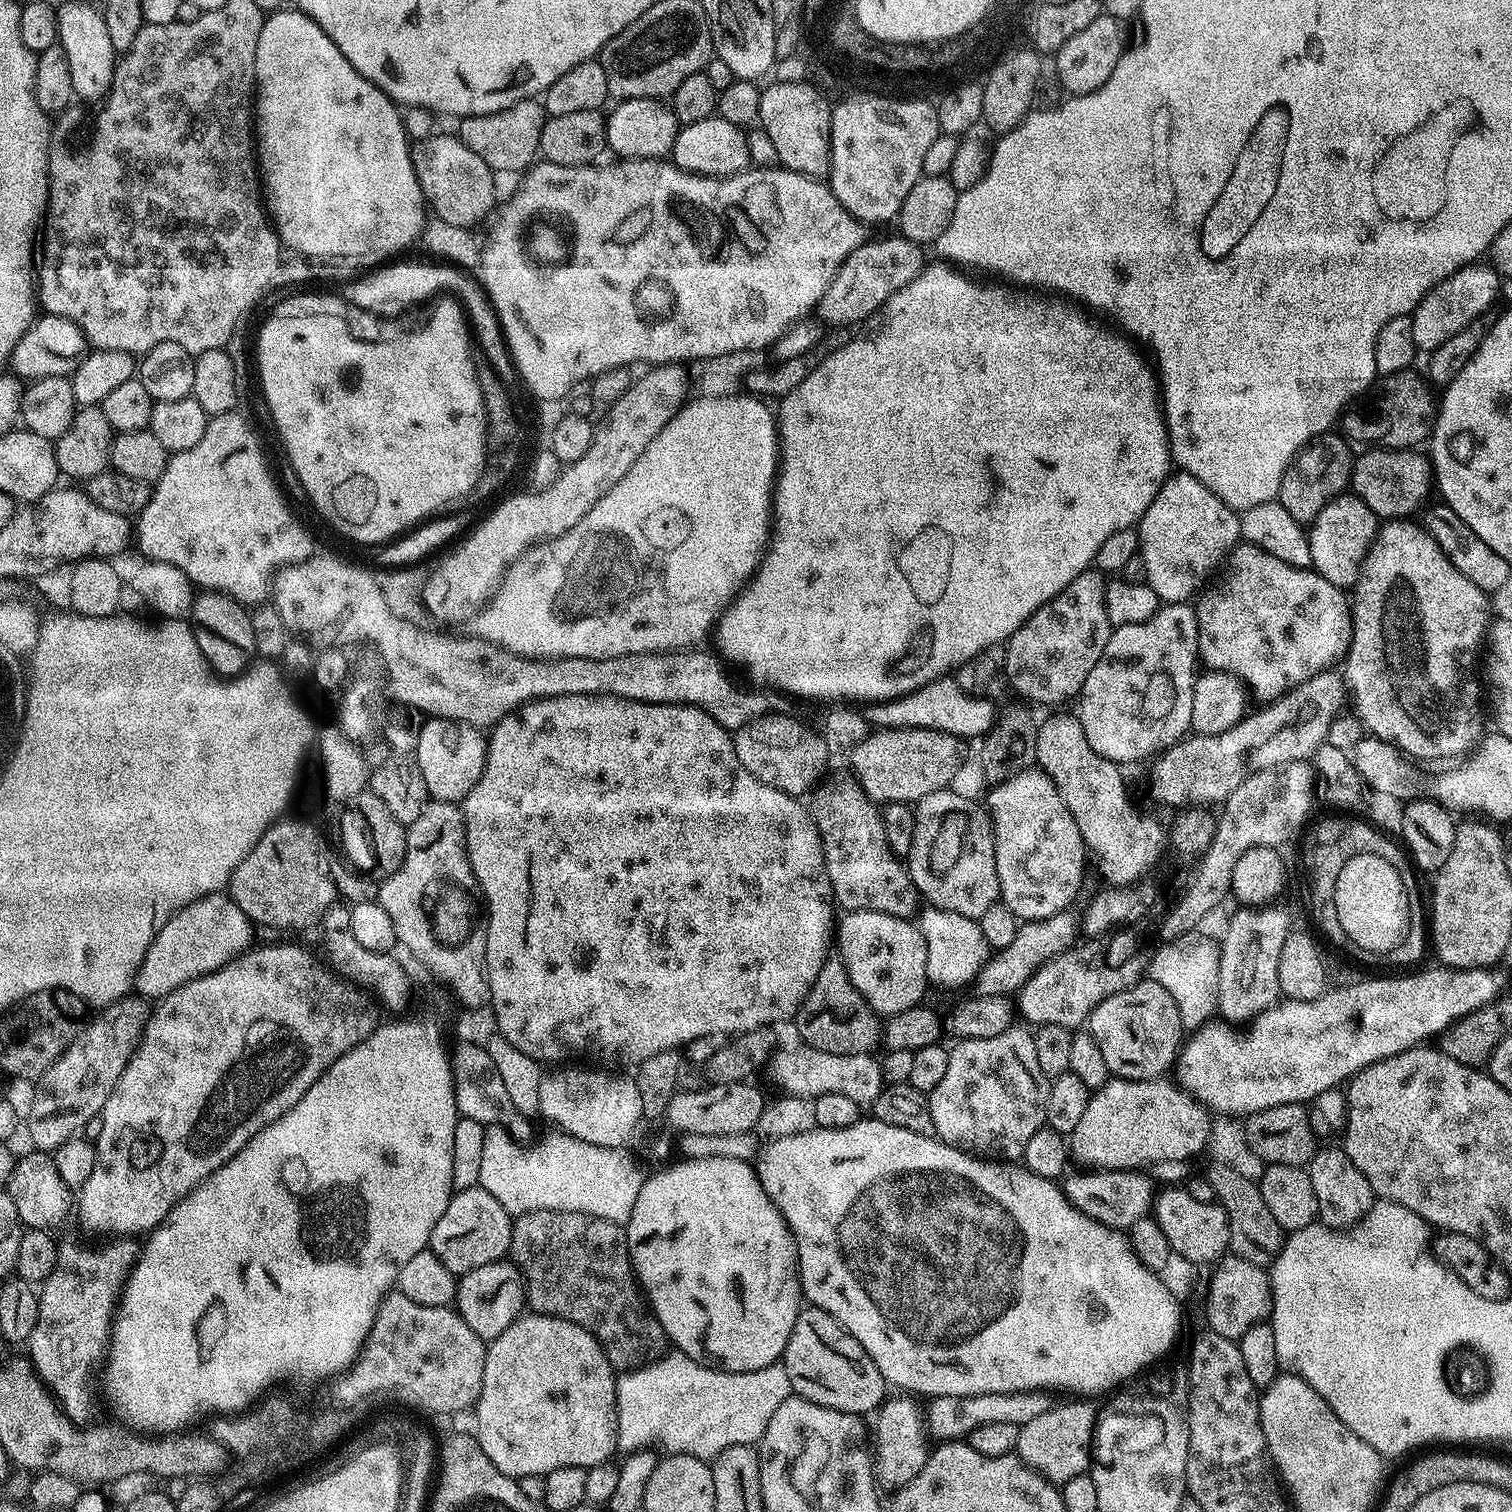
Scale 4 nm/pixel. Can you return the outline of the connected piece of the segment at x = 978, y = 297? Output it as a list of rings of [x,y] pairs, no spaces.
[[[939,262],[939,263],[940,263],[940,264],[932,264],[932,263],[929,263],[929,264],[928,264],[928,265],[927,265],[927,266],[926,266],[926,267],[925,267],[925,268],[924,268],[924,269],[923,269],[923,270],[922,270],[922,271],[921,271],[921,272],[919,272],[919,273],[918,273],[918,275],[916,275],[916,276],[915,276],[915,278],[913,278],[913,280],[912,280],[912,281],[910,281],[910,283],[909,283],[909,284],[907,284],[907,285],[906,285],[906,286],[902,286],[902,290],[898,290],[898,291],[897,291],[897,292],[893,292],[893,294],[892,294],[892,297],[891,297],[891,298],[889,298],[889,300],[888,300],[888,301],[886,301],[886,302],[885,302],[885,303],[884,303],[884,305],[883,305],[883,306],[881,306],[881,307],[880,307],[880,308],[879,308],[879,310],[877,310],[877,311],[876,311],[876,313],[874,313],[874,315],[872,315],[872,316],[869,316],[869,317],[868,317],[868,319],[867,319],[867,321],[866,321],[866,323],[865,323],[865,324],[864,324],[864,325],[863,325],[863,328],[864,328],[864,327],[865,327],[865,328],[864,328],[864,332],[860,332],[860,333],[858,333],[858,334],[857,334],[857,336],[856,336],[856,337],[854,337],[854,338],[853,338],[853,340],[848,340],[848,341],[846,341],[846,342],[845,342],[845,344],[844,344],[844,345],[842,345],[842,346],[841,346],[841,348],[836,348],[836,349],[834,349],[834,350],[833,350],[833,352],[832,352],[832,353],[830,353],[830,354],[829,354],[829,356],[828,356],[828,357],[826,357],[826,358],[825,358],[825,360],[824,360],[824,361],[822,361],[822,362],[821,362],[821,364],[820,364],[820,365],[818,365],[818,366],[817,366],[817,368],[812,368],[812,369],[810,369],[810,370],[809,370],[809,372],[808,372],[808,373],[806,373],[806,374],[805,374],[805,373],[803,373],[803,375],[801,375],[801,376],[800,376],[800,381],[799,381],[799,382],[798,382],[798,386],[794,386],[794,390],[790,390],[790,391],[789,391],[789,392],[788,392],[788,393],[787,393],[787,394],[786,394],[786,395],[785,395],[785,396],[783,396],[783,397],[782,397],[782,399],[781,399],[781,400],[780,400],[780,401],[779,401],[779,404],[780,404],[780,412],[779,412],[779,408],[778,408],[778,471],[777,471],[777,473],[776,473],[776,477],[775,477],[775,479],[774,479],[774,487],[773,487],[773,489],[772,489],[772,496],[771,496],[771,499],[770,499],[770,508],[771,508],[771,511],[772,511],[772,512],[773,512],[773,513],[774,513],[774,531],[773,531],[773,532],[772,532],[772,533],[771,533],[771,536],[770,536],[770,539],[769,539],[769,540],[768,540],[768,541],[767,541],[767,544],[766,544],[766,551],[765,551],[765,552],[764,552],[764,553],[763,553],[763,555],[761,555],[761,556],[760,556],[760,558],[759,558],[759,560],[758,560],[758,563],[757,563],[757,565],[756,565],[756,567],[755,567],[755,569],[754,569],[754,571],[753,571],[753,572],[752,572],[752,573],[751,573],[751,576],[750,576],[750,579],[749,579],[749,580],[748,580],[748,581],[747,581],[747,583],[745,583],[745,584],[744,584],[744,585],[743,585],[743,587],[741,587],[741,588],[740,588],[740,589],[739,589],[739,591],[737,591],[737,592],[736,592],[736,593],[735,593],[735,596],[734,596],[734,599],[733,599],[733,600],[732,600],[732,601],[731,601],[731,603],[729,603],[729,604],[728,604],[728,605],[727,605],[727,607],[725,607],[725,608],[724,608],[724,609],[723,609],[723,611],[721,611],[721,612],[720,612],[720,613],[719,613],[719,616],[718,616],[718,619],[717,619],[717,620],[716,620],[716,621],[715,621],[715,624],[714,624],[714,632],[715,632],[715,628],[716,628],[716,648],[717,648],[717,649],[716,649],[716,648],[715,648],[715,651],[716,651],[716,652],[717,652],[717,653],[719,653],[719,655],[720,655],[720,656],[721,656],[721,657],[723,657],[723,659],[724,659],[724,660],[725,660],[725,661],[727,661],[727,663],[728,663],[728,660],[729,660],[729,662],[730,662],[730,663],[732,663],[732,664],[745,664],[745,666],[746,666],[746,667],[748,667],[748,676],[749,676],[749,678],[750,678],[750,679],[752,679],[752,680],[753,680],[753,682],[754,682],[754,683],[756,683],[756,684],[765,684],[765,686],[766,686],[766,687],[768,687],[768,688],[777,688],[777,690],[778,690],[778,691],[780,691],[780,692],[785,692],[785,694],[786,694],[786,695],[788,695],[788,696],[801,696],[801,698],[802,698],[802,699],[804,699],[804,700],[838,700],[838,701],[834,701],[834,702],[852,702],[852,701],[848,701],[848,700],[857,700],[857,702],[858,702],[858,703],[860,703],[860,704],[858,704],[858,703],[856,703],[856,704],[857,704],[857,705],[860,705],[860,706],[867,706],[867,705],[870,705],[870,704],[878,704],[878,703],[881,703],[881,702],[883,702],[883,701],[885,701],[885,700],[897,700],[897,699],[898,699],[898,698],[899,698],[899,696],[905,696],[905,695],[906,695],[906,694],[910,694],[910,693],[911,693],[911,692],[913,692],[913,691],[914,691],[914,690],[918,690],[918,689],[919,689],[919,688],[921,688],[921,687],[922,687],[922,686],[926,686],[926,685],[927,685],[927,684],[929,684],[929,683],[930,683],[930,682],[934,682],[934,681],[935,681],[935,680],[939,680],[939,679],[941,679],[941,678],[944,678],[944,677],[947,677],[947,676],[948,676],[948,675],[949,675],[949,674],[952,674],[952,673],[955,673],[955,671],[956,671],[956,669],[957,669],[957,668],[960,668],[960,667],[961,667],[961,666],[963,666],[963,665],[964,665],[964,664],[965,664],[965,663],[966,663],[966,662],[970,662],[970,658],[974,658],[974,654],[978,654],[978,653],[979,653],[979,652],[981,652],[981,651],[982,651],[982,650],[986,650],[986,649],[987,649],[987,648],[989,648],[989,647],[990,647],[990,646],[994,646],[994,645],[995,645],[995,644],[1004,644],[1004,643],[1005,643],[1005,641],[1007,641],[1007,639],[1008,639],[1008,637],[1009,637],[1009,636],[1012,636],[1012,635],[1013,635],[1013,634],[1015,634],[1015,632],[1017,632],[1017,631],[1018,631],[1018,629],[1019,629],[1019,628],[1020,628],[1020,627],[1022,627],[1022,626],[1023,626],[1023,625],[1024,625],[1024,624],[1025,624],[1025,622],[1027,622],[1027,620],[1029,620],[1029,618],[1031,618],[1031,617],[1032,617],[1032,616],[1033,616],[1033,615],[1034,615],[1034,613],[1036,613],[1036,612],[1037,612],[1037,611],[1038,611],[1038,609],[1040,609],[1040,608],[1041,608],[1041,607],[1042,607],[1042,606],[1043,606],[1043,604],[1045,604],[1045,603],[1046,603],[1046,602],[1050,602],[1050,601],[1051,601],[1051,600],[1052,600],[1052,599],[1053,599],[1053,598],[1054,598],[1054,597],[1056,597],[1056,596],[1057,596],[1057,595],[1058,595],[1058,594],[1062,594],[1062,590],[1066,590],[1066,586],[1070,586],[1070,582],[1074,582],[1074,578],[1078,578],[1078,574],[1082,574],[1082,573],[1083,573],[1083,572],[1087,572],[1087,571],[1089,571],[1089,569],[1091,569],[1091,568],[1092,568],[1092,567],[1093,567],[1093,564],[1094,564],[1094,561],[1095,561],[1095,558],[1096,558],[1096,555],[1097,555],[1097,554],[1098,554],[1098,546],[1102,546],[1102,542],[1106,542],[1106,538],[1110,538],[1110,534],[1118,534],[1118,530],[1126,530],[1126,529],[1127,529],[1127,528],[1130,528],[1130,527],[1133,527],[1133,525],[1135,525],[1135,524],[1136,524],[1136,523],[1137,523],[1137,522],[1139,522],[1139,521],[1140,521],[1140,519],[1142,519],[1142,518],[1143,518],[1143,517],[1144,517],[1144,515],[1145,515],[1145,514],[1146,514],[1146,510],[1147,510],[1147,509],[1148,509],[1148,507],[1149,507],[1149,506],[1150,506],[1150,502],[1154,502],[1154,494],[1158,494],[1158,490],[1162,490],[1162,486],[1163,486],[1163,485],[1164,485],[1164,484],[1165,484],[1165,483],[1166,483],[1166,481],[1168,481],[1168,478],[1169,478],[1169,475],[1170,475],[1170,473],[1171,473],[1171,472],[1172,472],[1172,471],[1173,471],[1173,468],[1174,468],[1174,461],[1173,461],[1173,458],[1172,458],[1172,450],[1171,450],[1171,448],[1169,448],[1169,447],[1168,447],[1168,426],[1167,426],[1167,424],[1165,424],[1165,423],[1164,423],[1164,410],[1163,410],[1163,407],[1162,407],[1162,389],[1161,389],[1161,387],[1160,387],[1160,385],[1159,385],[1159,383],[1158,383],[1158,376],[1157,376],[1157,373],[1156,373],[1156,372],[1155,372],[1155,371],[1154,371],[1154,368],[1153,368],[1153,365],[1152,365],[1152,364],[1151,364],[1151,363],[1149,363],[1149,361],[1148,361],[1148,364],[1149,364],[1149,365],[1148,365],[1148,364],[1147,364],[1147,362],[1146,362],[1146,361],[1144,361],[1144,356],[1143,356],[1143,354],[1142,354],[1142,353],[1140,353],[1140,352],[1139,352],[1139,350],[1140,350],[1140,351],[1141,351],[1141,349],[1140,349],[1140,348],[1139,348],[1139,347],[1137,347],[1137,345],[1136,345],[1136,344],[1135,344],[1135,343],[1133,343],[1133,341],[1132,341],[1132,340],[1131,340],[1131,339],[1129,339],[1129,337],[1128,337],[1128,336],[1127,336],[1127,335],[1124,335],[1124,334],[1121,334],[1121,336],[1119,336],[1119,334],[1118,334],[1118,333],[1116,333],[1116,332],[1115,332],[1115,330],[1114,330],[1114,329],[1112,329],[1112,328],[1107,328],[1107,326],[1106,326],[1106,325],[1104,325],[1104,324],[1099,324],[1099,322],[1098,322],[1098,321],[1096,321],[1096,320],[1091,320],[1091,318],[1090,318],[1090,317],[1088,317],[1088,316],[1087,316],[1087,314],[1086,314],[1086,313],[1084,313],[1084,312],[1083,312],[1083,311],[1085,311],[1085,309],[1084,309],[1084,308],[1083,308],[1083,307],[1080,307],[1080,306],[1077,306],[1077,305],[1076,305],[1076,304],[1075,304],[1075,303],[1073,303],[1073,301],[1072,301],[1072,300],[1071,300],[1071,299],[1068,299],[1068,298],[1057,298],[1057,297],[1056,297],[1056,296],[1055,296],[1055,295],[1052,295],[1052,294],[1046,294],[1046,295],[1050,295],[1050,296],[1031,296],[1031,294],[1030,294],[1030,293],[1028,293],[1028,292],[1019,292],[1019,290],[1018,290],[1018,289],[1016,289],[1016,288],[1019,288],[1019,287],[1016,287],[1016,286],[1006,286],[1006,287],[1010,287],[1010,288],[1003,288],[1003,286],[1002,286],[1002,285],[1000,285],[1000,284],[979,284],[979,282],[978,282],[978,281],[976,281],[976,280],[971,280],[971,278],[970,278],[970,277],[968,277],[968,276],[963,276],[963,274],[962,274],[962,273],[960,273],[960,272],[963,272],[963,271],[961,271],[961,269],[960,269],[960,268],[959,268],[959,267],[956,267],[956,266],[953,266],[953,265],[952,265],[952,264],[951,264],[951,263],[948,263],[948,262]]]

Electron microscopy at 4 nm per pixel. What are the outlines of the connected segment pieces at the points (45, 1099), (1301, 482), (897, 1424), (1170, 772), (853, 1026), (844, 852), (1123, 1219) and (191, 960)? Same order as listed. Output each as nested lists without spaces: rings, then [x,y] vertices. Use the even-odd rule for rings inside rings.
[[[129,994],[115,1004],[97,1011],[95,1015],[96,1021],[93,1024],[85,1023],[81,1027],[74,1042],[35,1085],[36,1093],[32,1096],[28,1116],[26,1112],[26,1132],[28,1128],[33,1149],[55,1153],[62,1142],[84,1129],[91,1117],[103,1113],[118,1078],[122,1078],[144,1036],[150,1004],[139,995]]]
[[[1329,430],[1323,436],[1315,437],[1308,441],[1296,454],[1291,466],[1282,474],[1279,502],[1290,510],[1290,515],[1299,524],[1311,525],[1312,520],[1336,496],[1341,495],[1349,487],[1352,479],[1352,465],[1354,452],[1349,441],[1343,435]]]
[[[912,1398],[900,1399],[904,1400],[885,1399],[874,1416],[874,1419],[876,1419],[876,1428],[874,1424],[874,1459],[872,1462],[872,1473],[876,1475],[877,1489],[883,1490],[888,1494],[898,1491],[902,1486],[906,1486],[906,1482],[910,1482],[910,1478],[914,1478],[914,1474],[918,1474],[918,1470],[922,1470],[922,1466],[926,1462],[930,1451],[930,1444],[924,1441],[926,1432],[921,1411],[919,1414],[916,1410],[915,1402],[917,1403],[917,1401]]]
[[[1339,671],[1319,672],[1314,678],[1302,682],[1297,688],[1291,688],[1277,700],[1261,707],[1264,708],[1261,712],[1256,712],[1253,716],[1252,713],[1245,715],[1244,719],[1222,734],[1189,735],[1151,765],[1153,798],[1164,804],[1184,804],[1183,806],[1199,803],[1198,800],[1223,802],[1230,794],[1234,794],[1234,790],[1238,790],[1238,786],[1246,777],[1253,776],[1256,772],[1267,768],[1281,768],[1283,764],[1299,760],[1311,761],[1327,741],[1328,727],[1345,711],[1344,696],[1346,700],[1346,681]]]
[[[839,958],[825,960],[814,986],[806,994],[794,1017],[799,1039],[814,1050],[826,1050],[826,1054],[872,1054],[882,1040],[882,1020],[872,1011],[862,996],[854,990],[844,963]]]
[[[840,772],[837,776],[829,775],[810,796],[812,821],[816,823],[824,847],[824,861],[832,887],[832,899],[839,907],[841,904],[844,912],[877,912],[912,920],[922,904],[920,891],[914,886],[905,861],[897,856],[894,850],[890,850],[890,842],[886,842],[884,818],[876,801],[868,797],[855,775],[845,772]]]
[[[1088,1170],[1085,1176],[1065,1175],[1062,1187],[1065,1196],[1075,1208],[1082,1210],[1090,1218],[1102,1222],[1111,1228],[1131,1230],[1138,1218],[1149,1215],[1153,1211],[1154,1201],[1158,1195],[1157,1181],[1144,1170]]]
[[[223,891],[212,892],[209,896],[190,902],[190,906],[173,914],[170,922],[166,922],[166,926],[158,930],[154,942],[150,942],[150,950],[146,950],[146,958],[142,958],[142,966],[136,975],[135,991],[141,997],[156,1002],[170,995],[174,990],[178,990],[178,986],[199,976],[216,972],[253,947],[252,931],[254,931],[252,921],[246,914],[242,914],[242,910],[232,901],[231,896]]]

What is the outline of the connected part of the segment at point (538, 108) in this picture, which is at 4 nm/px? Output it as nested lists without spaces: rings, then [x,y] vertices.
[[[539,99],[519,100],[514,106],[506,106],[497,112],[482,114],[481,116],[465,116],[459,121],[458,135],[460,141],[493,173],[517,172],[523,173],[537,159],[542,138],[542,126],[546,119],[543,103]]]

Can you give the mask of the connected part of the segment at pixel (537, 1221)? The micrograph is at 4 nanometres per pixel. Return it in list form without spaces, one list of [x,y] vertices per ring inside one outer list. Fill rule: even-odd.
[[[527,1212],[512,1221],[510,1259],[524,1276],[527,1307],[537,1316],[557,1316],[591,1332],[617,1373],[637,1372],[669,1351],[668,1335],[662,1330],[652,1309],[648,1307],[636,1273],[632,1270],[625,1225],[581,1212]]]

